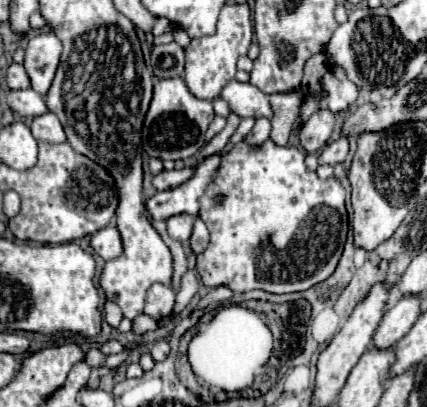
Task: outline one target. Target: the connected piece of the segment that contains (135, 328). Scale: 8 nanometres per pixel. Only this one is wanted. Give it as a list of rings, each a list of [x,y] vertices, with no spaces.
[[[140,314],[132,320],[132,332],[134,334],[144,334],[148,330],[156,330],[156,320],[146,316],[146,314]]]

